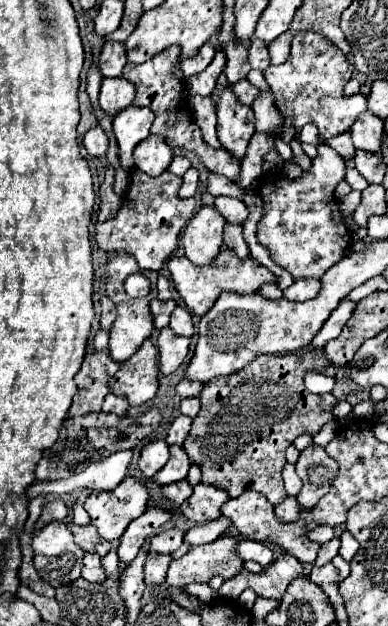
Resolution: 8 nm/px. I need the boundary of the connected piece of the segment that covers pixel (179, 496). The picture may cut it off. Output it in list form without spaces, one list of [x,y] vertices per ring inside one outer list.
[[[182,480],[182,482],[176,482],[176,484],[168,484],[168,486],[164,486],[162,492],[164,492],[164,498],[168,498],[172,504],[180,506],[186,498],[190,498],[190,494],[192,494],[192,486],[190,486],[186,480]]]

